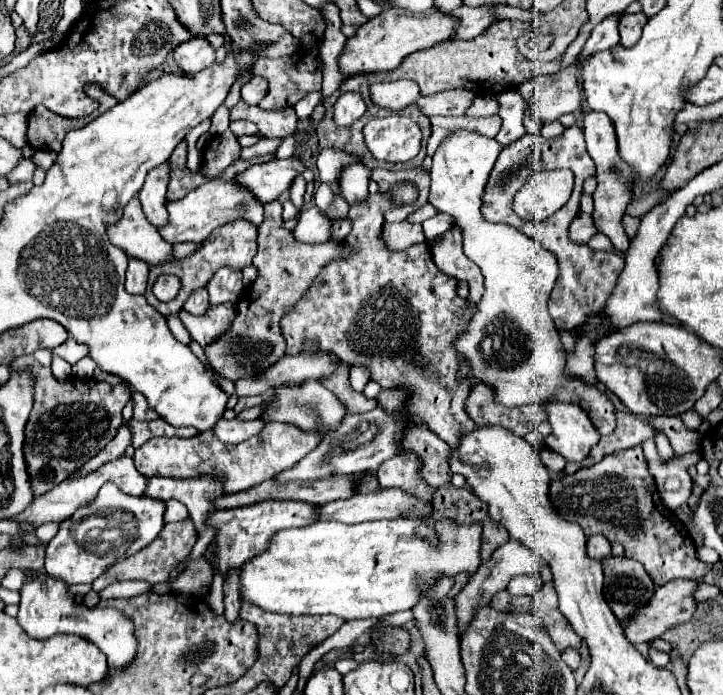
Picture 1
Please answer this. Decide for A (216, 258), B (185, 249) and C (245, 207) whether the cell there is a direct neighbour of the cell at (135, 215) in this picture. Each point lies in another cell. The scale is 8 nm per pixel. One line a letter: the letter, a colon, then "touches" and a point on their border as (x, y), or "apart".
A: touches (163, 263)
B: touches (171, 253)
C: touches (163, 238)

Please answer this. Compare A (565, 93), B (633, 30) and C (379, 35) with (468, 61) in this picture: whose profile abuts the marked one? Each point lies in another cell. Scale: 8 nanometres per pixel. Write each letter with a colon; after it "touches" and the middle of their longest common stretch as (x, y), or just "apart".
A: touches (524, 81)
B: apart
C: touches (420, 49)

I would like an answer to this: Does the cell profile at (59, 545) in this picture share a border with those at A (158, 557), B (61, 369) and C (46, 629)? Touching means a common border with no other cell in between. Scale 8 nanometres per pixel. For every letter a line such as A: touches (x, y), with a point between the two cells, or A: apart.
A: touches (132, 556)
B: apart
C: touches (55, 578)

